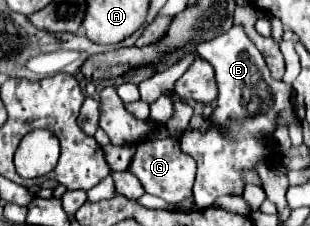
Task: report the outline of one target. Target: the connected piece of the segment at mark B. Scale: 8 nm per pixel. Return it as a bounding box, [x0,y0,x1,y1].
[181,26,293,208]

